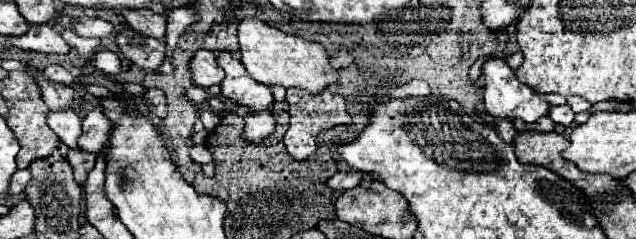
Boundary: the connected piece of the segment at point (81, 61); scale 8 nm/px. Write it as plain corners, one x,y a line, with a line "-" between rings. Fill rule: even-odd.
62,31
62,37
70,45
70,59
76,69
82,69
94,55
100,45
100,39
82,39
74,31

